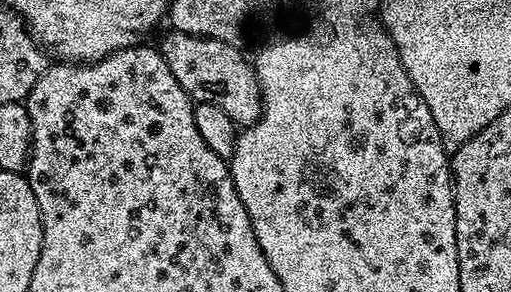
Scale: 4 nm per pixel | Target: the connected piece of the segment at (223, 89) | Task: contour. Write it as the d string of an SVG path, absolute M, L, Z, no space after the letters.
M171 30L169 34L170 36L160 44L162 56L168 69L172 69L172 77L176 77L176 81L180 81L180 85L190 94L194 103L207 103L224 109L224 113L228 113L228 117L232 117L232 121L238 124L239 128L250 127L258 120L262 112L262 94L260 93L258 78L247 56L245 59L237 51L239 48L235 44L216 41L199 35L185 35L176 30Z

